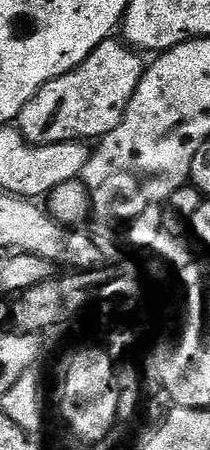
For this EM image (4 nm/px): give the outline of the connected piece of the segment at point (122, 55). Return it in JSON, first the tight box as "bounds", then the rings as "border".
{"bounds":[17,38,145,144],"border":[[[112,38],[101,42],[101,46],[97,46],[97,50],[93,50],[93,54],[89,54],[89,58],[85,58],[85,62],[81,62],[81,66],[61,74],[61,78],[53,78],[53,82],[41,86],[41,90],[37,90],[37,94],[33,98],[29,98],[29,102],[21,110],[17,121],[20,134],[30,144],[56,144],[70,140],[95,142],[113,130],[117,130],[117,126],[143,77],[145,60],[142,58],[144,59],[136,49],[128,46],[122,39]]]}

